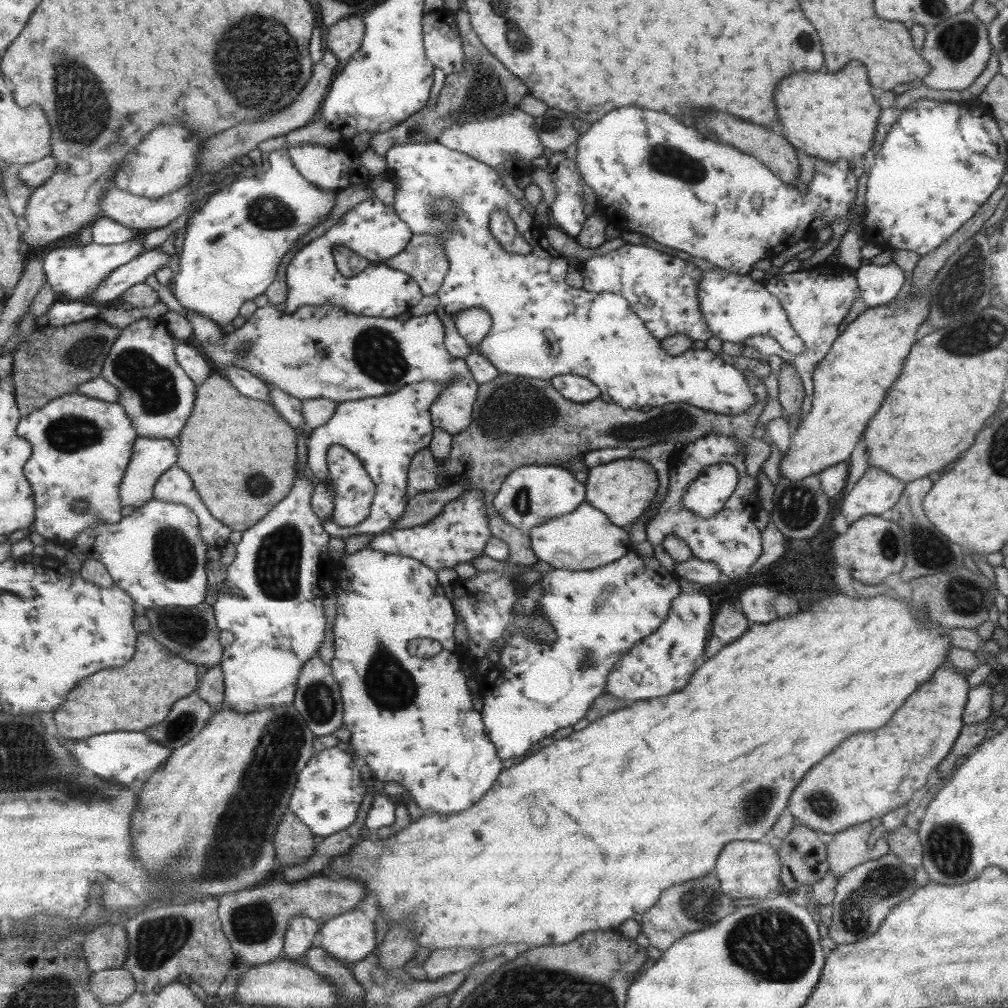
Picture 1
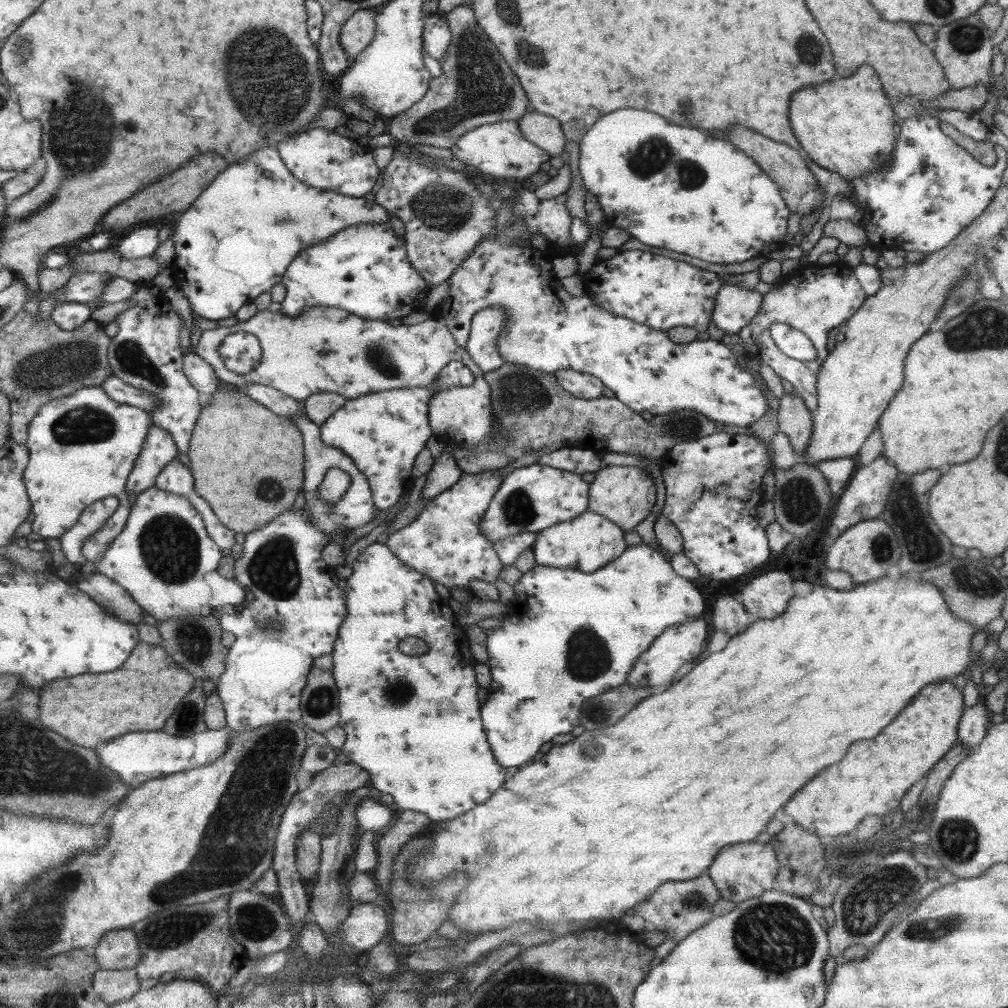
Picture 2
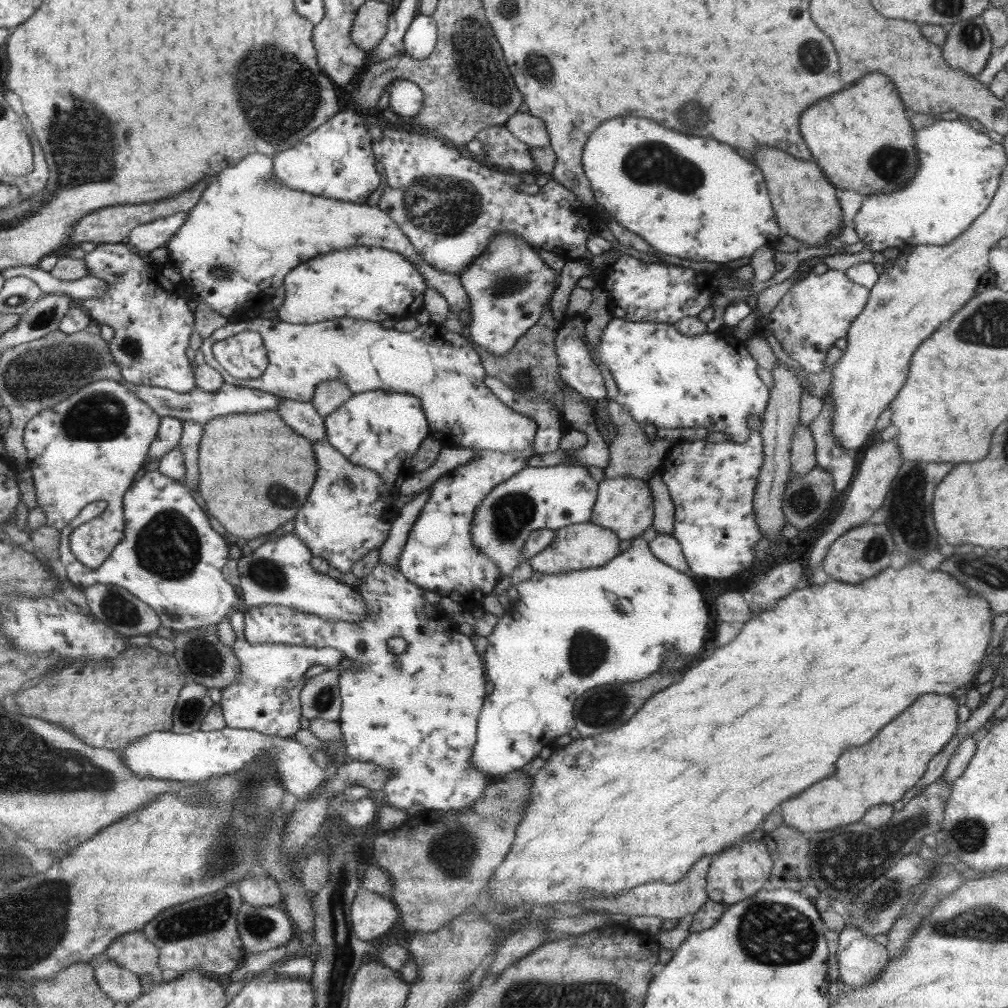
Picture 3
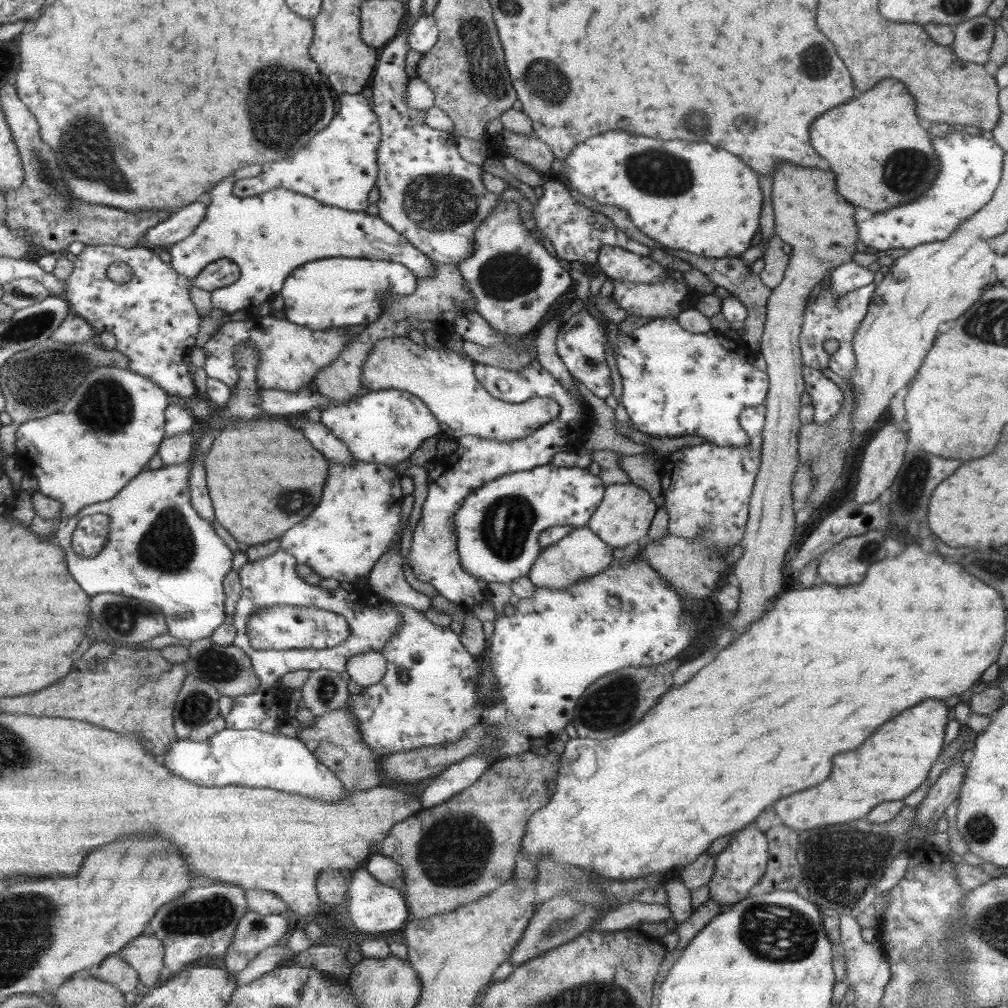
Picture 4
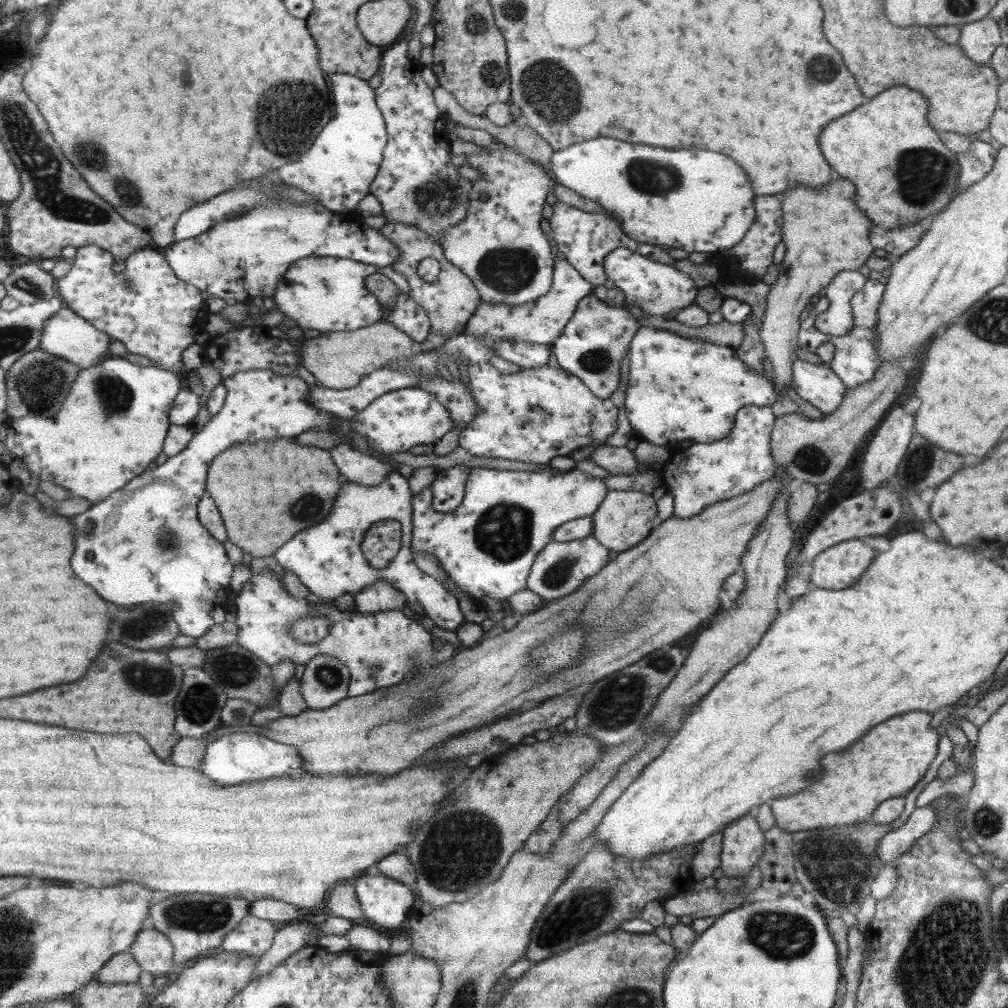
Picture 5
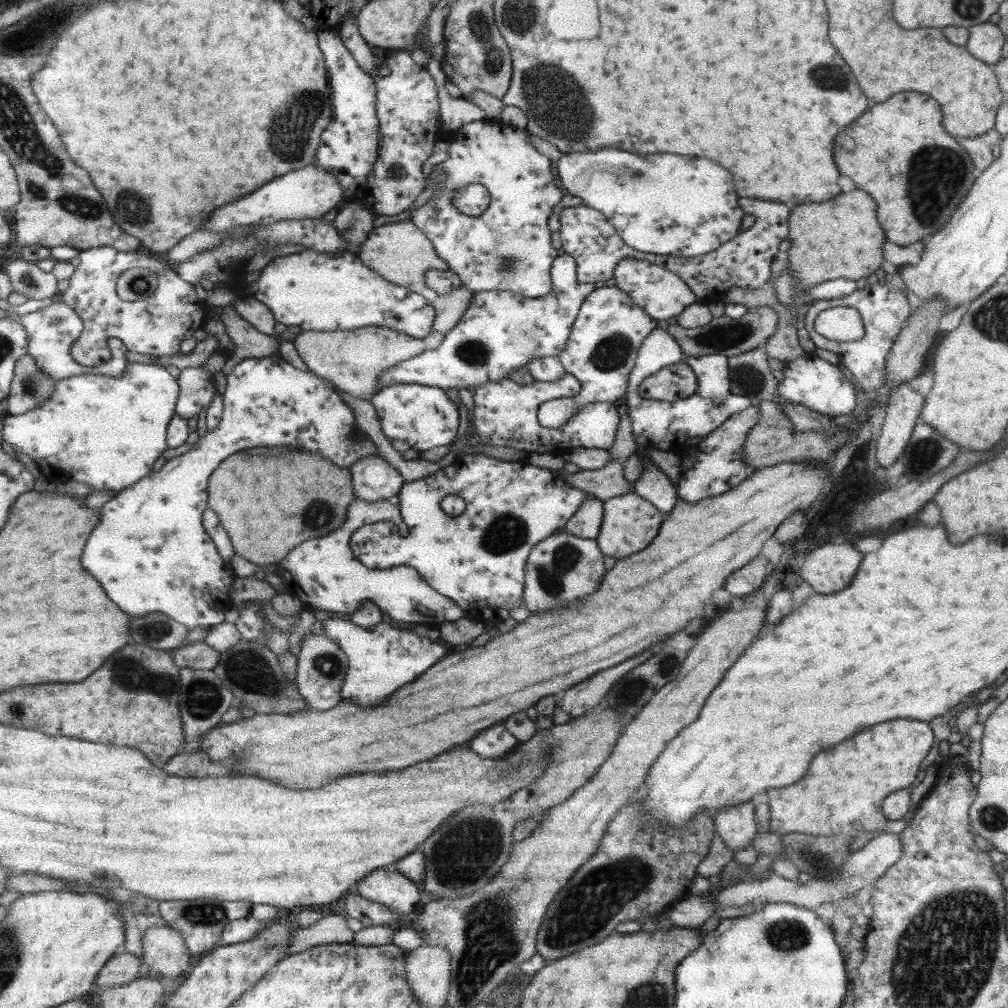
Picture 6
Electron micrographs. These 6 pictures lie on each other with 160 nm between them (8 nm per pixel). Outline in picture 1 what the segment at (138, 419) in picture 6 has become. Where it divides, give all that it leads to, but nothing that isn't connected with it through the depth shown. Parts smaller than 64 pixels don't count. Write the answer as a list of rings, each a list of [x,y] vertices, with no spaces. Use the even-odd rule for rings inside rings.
[[[80,393],[62,394],[51,399],[42,408],[21,416],[16,427],[16,434],[28,440],[32,454],[24,463],[23,473],[33,490],[35,513],[34,530],[47,541],[53,538],[71,541],[86,529],[100,523],[116,524],[120,522],[122,502],[119,488],[130,462],[133,444],[137,432],[133,429],[130,417],[120,403],[106,402]],[[78,501],[87,503],[88,509],[77,513],[73,504]]]

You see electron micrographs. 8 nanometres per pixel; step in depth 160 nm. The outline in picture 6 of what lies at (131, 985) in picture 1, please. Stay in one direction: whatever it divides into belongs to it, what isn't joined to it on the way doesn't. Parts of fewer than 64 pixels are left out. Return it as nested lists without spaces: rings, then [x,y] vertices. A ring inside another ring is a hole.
[[[122,949],[106,961],[95,979],[96,983],[100,989],[130,983],[141,976],[140,965],[140,959],[136,955]]]

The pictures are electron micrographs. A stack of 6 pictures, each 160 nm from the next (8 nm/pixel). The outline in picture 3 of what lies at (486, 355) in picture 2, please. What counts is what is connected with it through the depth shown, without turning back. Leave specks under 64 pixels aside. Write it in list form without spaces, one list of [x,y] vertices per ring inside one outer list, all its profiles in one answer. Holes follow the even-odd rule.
[[[496,234],[488,244],[487,250],[467,270],[464,269],[458,275],[460,284],[470,298],[471,321],[468,326],[470,340],[474,346],[478,345],[494,356],[506,356],[516,341],[540,320],[542,311],[547,302],[551,301],[560,279],[559,272],[545,264],[530,245],[522,238],[516,238],[514,234]]]

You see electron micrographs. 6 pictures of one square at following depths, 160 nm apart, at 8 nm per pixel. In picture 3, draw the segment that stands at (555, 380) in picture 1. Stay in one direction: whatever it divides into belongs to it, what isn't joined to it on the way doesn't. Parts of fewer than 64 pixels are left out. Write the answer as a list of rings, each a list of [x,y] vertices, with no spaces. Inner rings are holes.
[[[584,315],[561,321],[555,338],[555,353],[562,380],[584,398],[598,401],[606,397],[606,386],[583,341],[585,321]]]

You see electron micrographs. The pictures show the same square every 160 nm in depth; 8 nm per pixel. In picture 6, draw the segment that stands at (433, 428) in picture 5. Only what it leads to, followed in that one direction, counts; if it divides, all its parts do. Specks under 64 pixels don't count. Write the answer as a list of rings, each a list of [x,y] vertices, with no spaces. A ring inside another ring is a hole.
[[[396,383],[381,388],[370,401],[390,442],[402,440],[420,452],[451,445],[458,434],[459,409],[446,395],[445,389],[423,384]]]

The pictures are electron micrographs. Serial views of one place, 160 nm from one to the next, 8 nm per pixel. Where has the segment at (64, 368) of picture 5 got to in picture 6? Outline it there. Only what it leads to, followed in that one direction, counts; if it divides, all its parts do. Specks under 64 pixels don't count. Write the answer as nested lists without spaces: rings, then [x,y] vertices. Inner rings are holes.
[[[30,354],[22,356],[14,369],[14,378],[8,394],[7,412],[19,415],[41,405],[54,392],[56,381],[38,369]]]

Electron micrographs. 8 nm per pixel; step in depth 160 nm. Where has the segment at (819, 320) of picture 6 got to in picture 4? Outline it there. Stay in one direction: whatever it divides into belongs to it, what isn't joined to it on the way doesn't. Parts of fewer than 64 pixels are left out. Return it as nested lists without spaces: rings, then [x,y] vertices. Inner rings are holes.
[[[851,261],[832,269],[827,280],[828,286],[832,287],[834,295],[846,295],[849,291],[860,289],[862,286],[872,284],[874,273],[867,268],[858,266]]]

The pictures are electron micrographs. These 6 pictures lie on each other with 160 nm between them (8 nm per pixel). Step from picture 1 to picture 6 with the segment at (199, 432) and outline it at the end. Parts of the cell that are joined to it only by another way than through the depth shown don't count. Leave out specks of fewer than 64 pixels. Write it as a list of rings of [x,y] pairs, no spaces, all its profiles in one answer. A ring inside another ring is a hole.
[[[232,454],[224,459],[220,466],[210,475],[207,486],[207,504],[220,518],[220,524],[228,528],[228,536],[234,544],[234,550],[242,558],[262,567],[268,564],[277,565],[300,542],[308,538],[319,538],[330,534],[347,517],[347,511],[355,494],[353,491],[351,472],[348,469],[336,466],[331,460],[321,454],[292,454],[292,458],[284,456],[262,456],[256,454]],[[300,468],[300,470],[298,470]],[[290,482],[296,482],[294,488],[282,488],[290,486]],[[254,492],[254,502],[252,502]],[[254,504],[254,506],[252,506]],[[248,508],[254,508],[252,512],[242,512]]]

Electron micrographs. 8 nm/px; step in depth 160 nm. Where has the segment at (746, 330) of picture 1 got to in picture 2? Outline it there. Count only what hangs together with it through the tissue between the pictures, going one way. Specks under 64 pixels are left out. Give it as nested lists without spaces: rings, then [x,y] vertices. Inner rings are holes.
[[[722,282],[711,316],[714,324],[725,334],[739,334],[762,309],[763,296],[755,288],[748,290]],[[778,322],[773,327],[773,337],[778,348],[787,357],[804,362],[816,359],[817,350],[813,342],[800,330]]]

